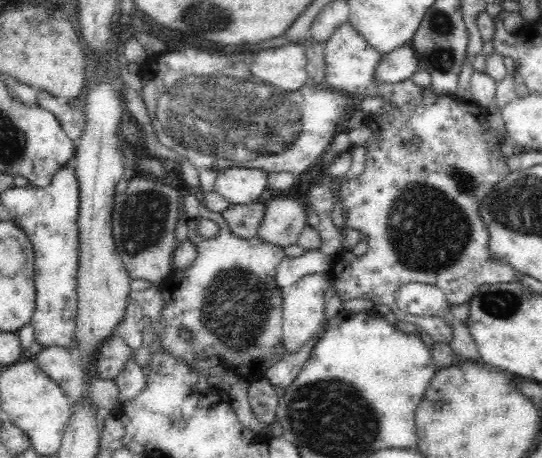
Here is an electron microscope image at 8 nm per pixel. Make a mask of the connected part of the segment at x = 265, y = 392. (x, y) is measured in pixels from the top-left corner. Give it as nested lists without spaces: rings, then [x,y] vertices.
[[[259,378],[250,383],[247,390],[249,404],[258,421],[272,425],[277,418],[278,394],[267,378]]]

